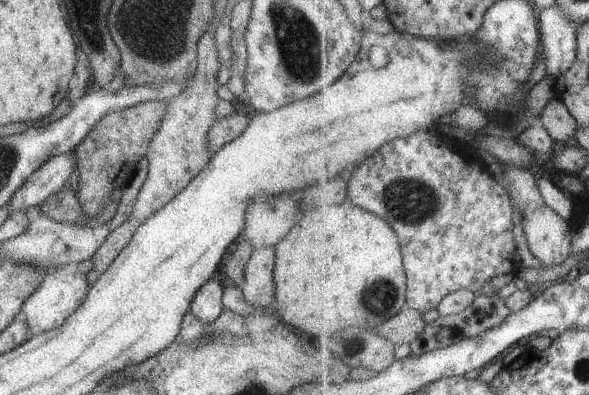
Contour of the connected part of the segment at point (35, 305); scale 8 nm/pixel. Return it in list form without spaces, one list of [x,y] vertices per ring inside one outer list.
[[[74,266],[60,267],[45,273],[36,291],[22,304],[25,323],[32,333],[43,332],[60,327],[75,309],[85,300],[88,291],[86,275],[79,273]]]

